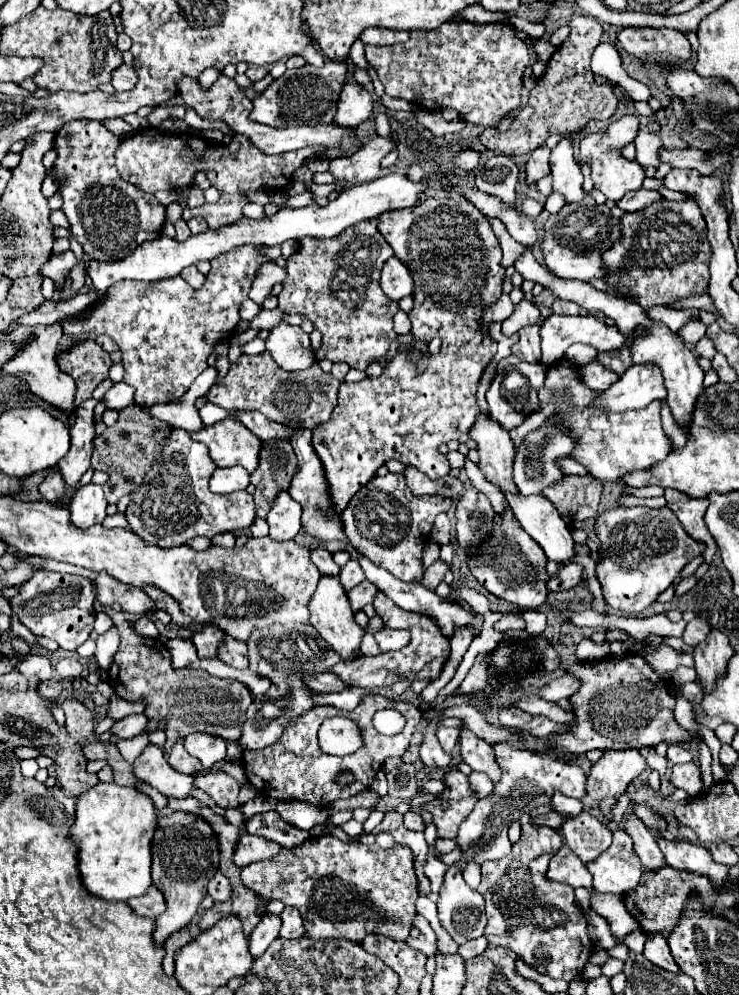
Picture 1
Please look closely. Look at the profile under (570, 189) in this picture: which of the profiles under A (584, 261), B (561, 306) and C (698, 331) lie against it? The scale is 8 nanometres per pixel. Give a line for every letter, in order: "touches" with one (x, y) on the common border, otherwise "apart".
A: touches (576, 201)
B: apart
C: apart

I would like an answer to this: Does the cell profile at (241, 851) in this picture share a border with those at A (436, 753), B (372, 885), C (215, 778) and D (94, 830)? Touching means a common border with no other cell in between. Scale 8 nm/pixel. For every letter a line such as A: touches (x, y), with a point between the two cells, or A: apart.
A: apart
B: touches (262, 860)
C: apart
D: apart

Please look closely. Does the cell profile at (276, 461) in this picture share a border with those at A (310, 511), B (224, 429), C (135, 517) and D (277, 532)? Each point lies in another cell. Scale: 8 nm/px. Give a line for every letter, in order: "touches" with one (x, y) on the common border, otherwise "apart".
A: touches (297, 462)
B: touches (258, 458)
C: touches (254, 506)
D: touches (274, 501)

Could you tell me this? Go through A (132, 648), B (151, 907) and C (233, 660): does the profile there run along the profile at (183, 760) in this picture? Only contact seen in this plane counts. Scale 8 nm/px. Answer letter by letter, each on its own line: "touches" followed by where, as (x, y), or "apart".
A: touches (174, 744)
B: apart
C: apart

